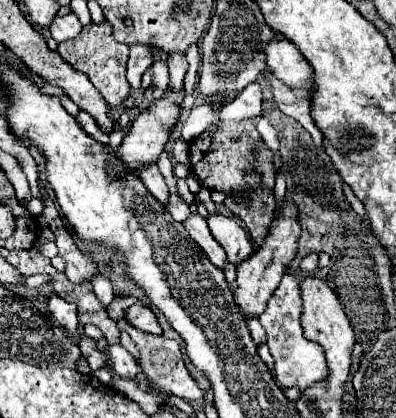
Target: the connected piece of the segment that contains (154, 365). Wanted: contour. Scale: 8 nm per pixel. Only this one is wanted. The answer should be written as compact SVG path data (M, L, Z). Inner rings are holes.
M119 320L119 326L125 326L125 330L129 332L131 340L137 344L139 348L139 366L145 374L145 378L159 390L159 392L169 392L173 396L179 396L183 400L201 400L203 398L203 390L197 386L197 382L189 376L185 362L183 362L183 354L181 348L175 340L167 340L163 336L155 336L155 334L147 334L141 332L137 328L127 326L123 320Z

